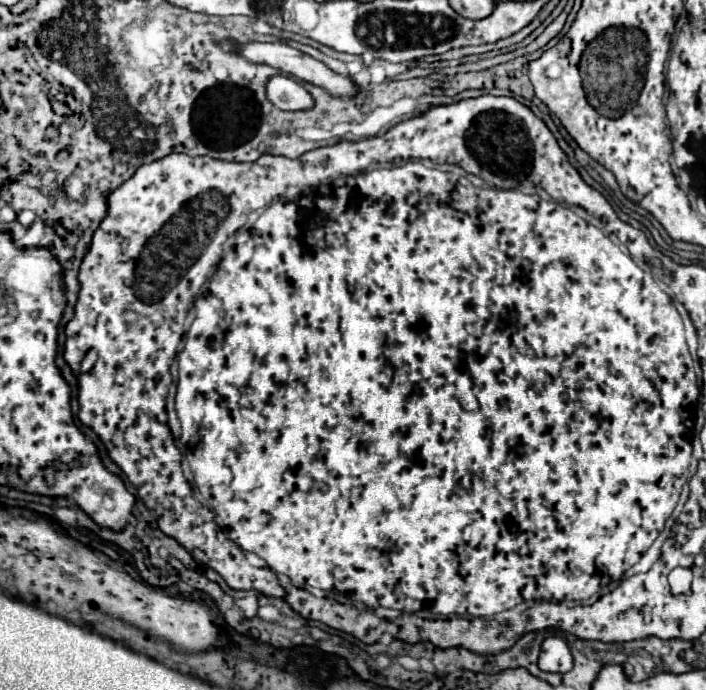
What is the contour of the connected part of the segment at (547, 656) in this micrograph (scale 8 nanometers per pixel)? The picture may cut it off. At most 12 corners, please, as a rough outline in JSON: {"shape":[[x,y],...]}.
{"shape":[[550,636],[542,642],[538,668],[544,672],[572,670],[568,644]]}

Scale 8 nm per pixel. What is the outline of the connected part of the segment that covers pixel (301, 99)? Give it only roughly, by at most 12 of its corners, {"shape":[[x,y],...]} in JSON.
{"shape":[[274,76],[268,100],[280,110],[310,110],[314,98],[296,80]]}

